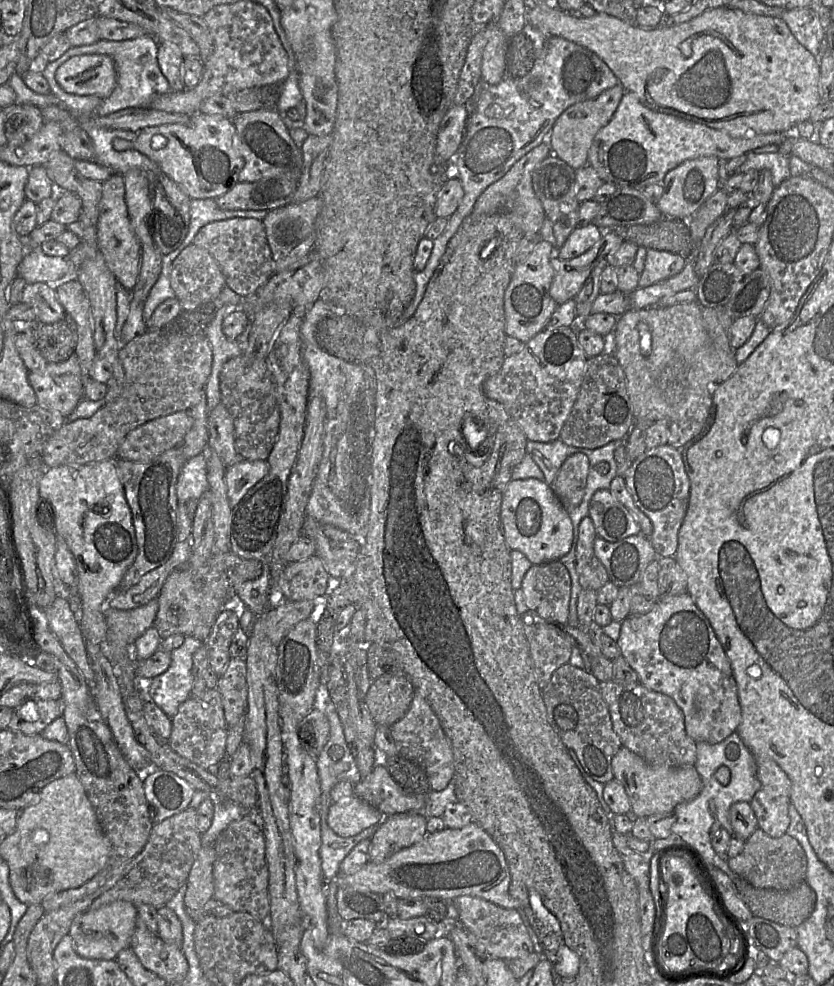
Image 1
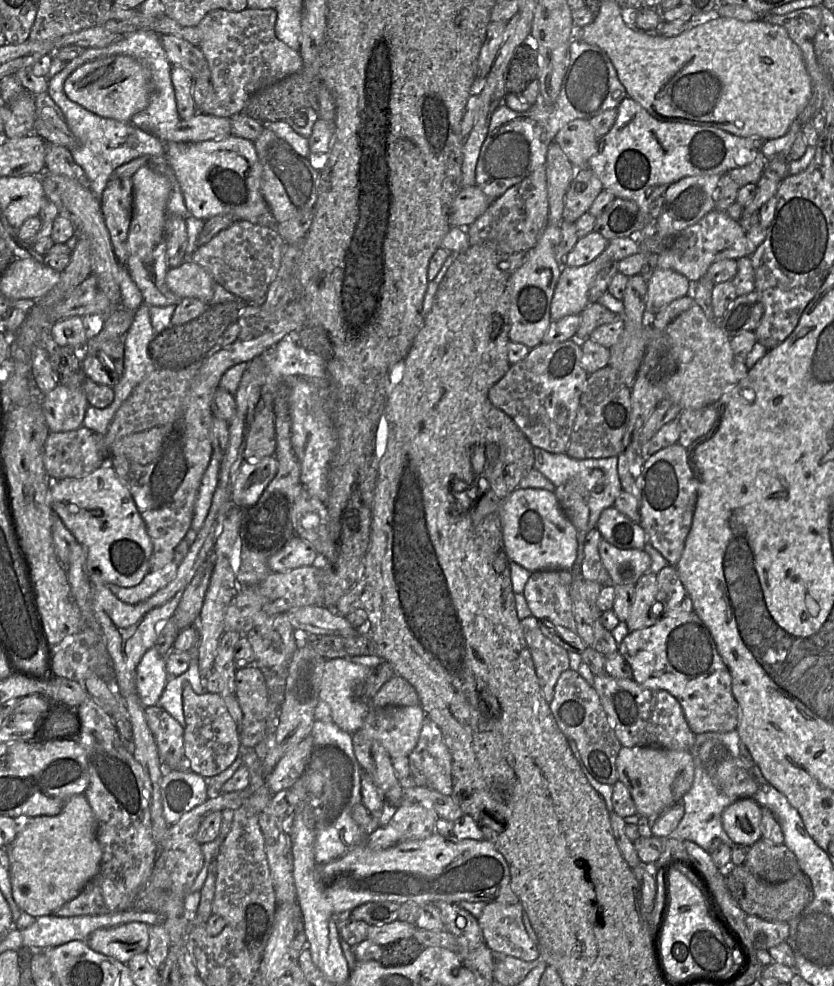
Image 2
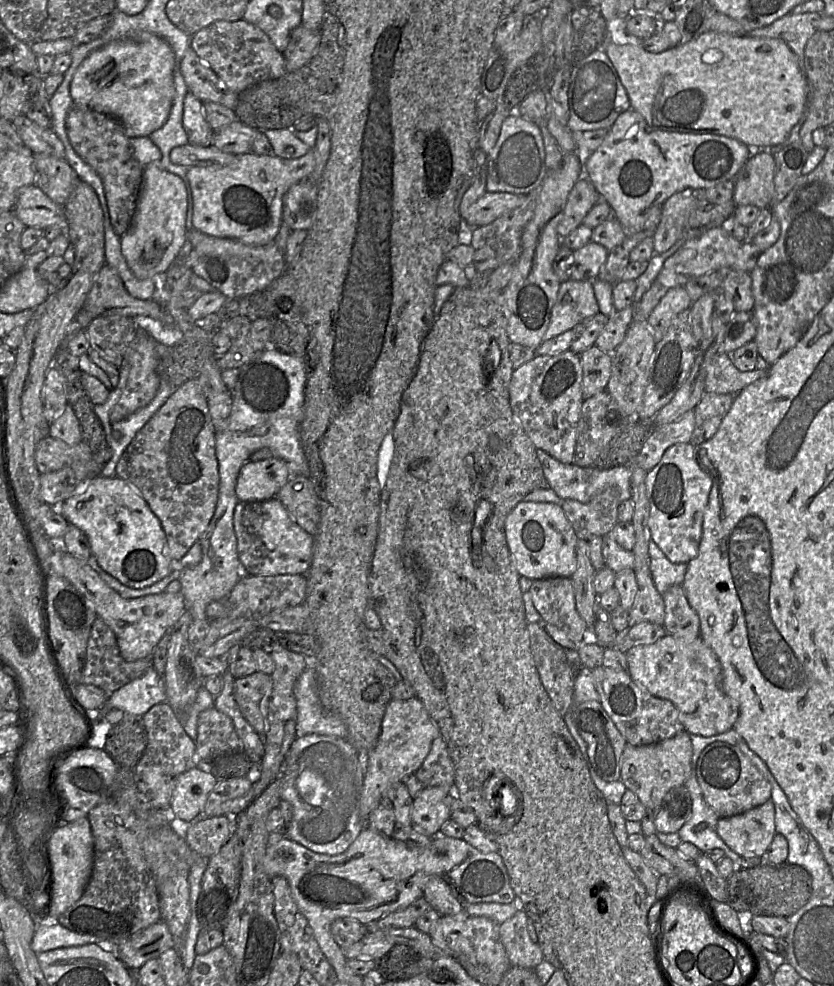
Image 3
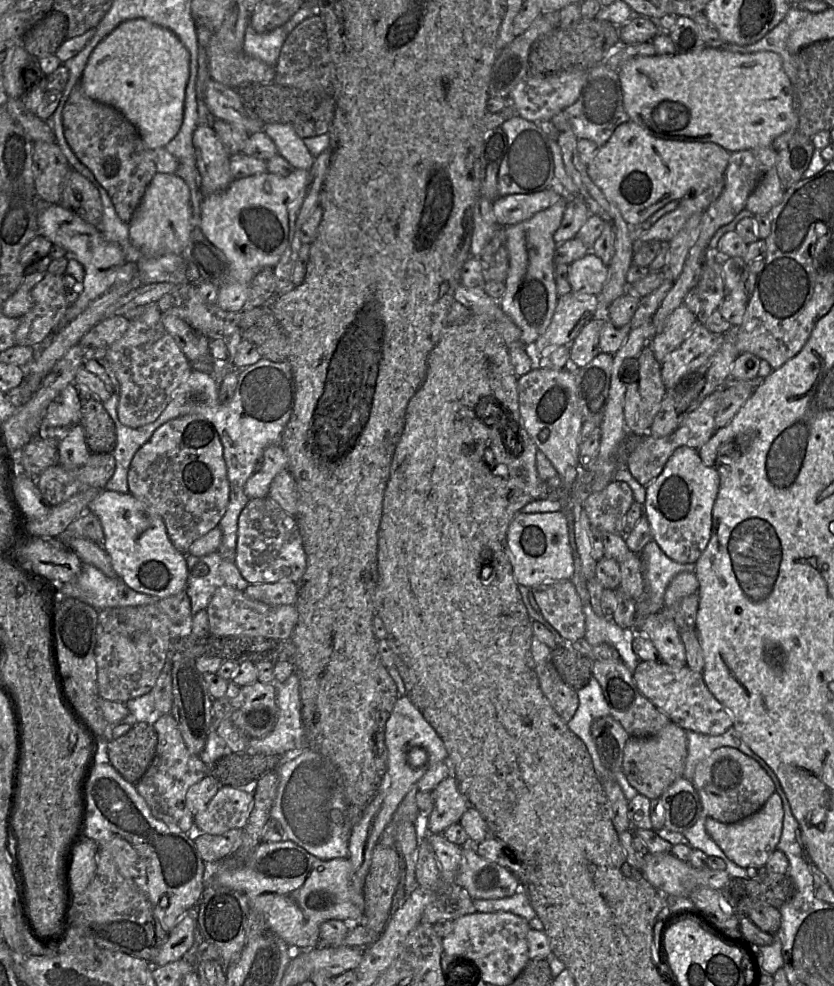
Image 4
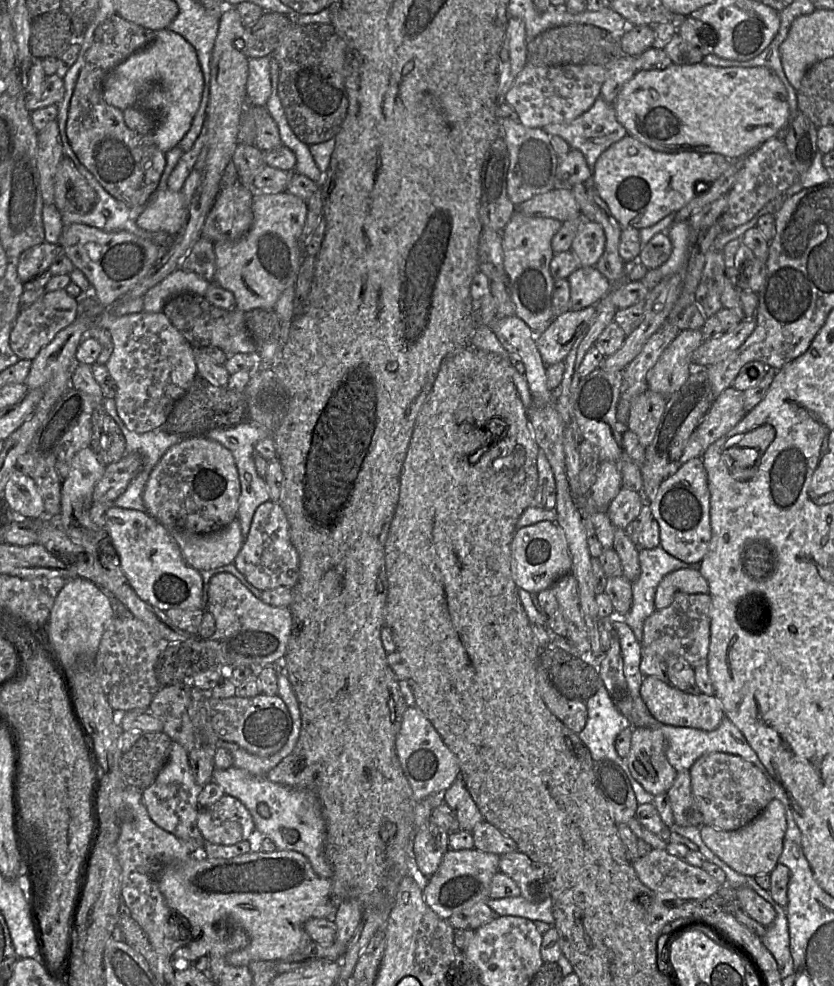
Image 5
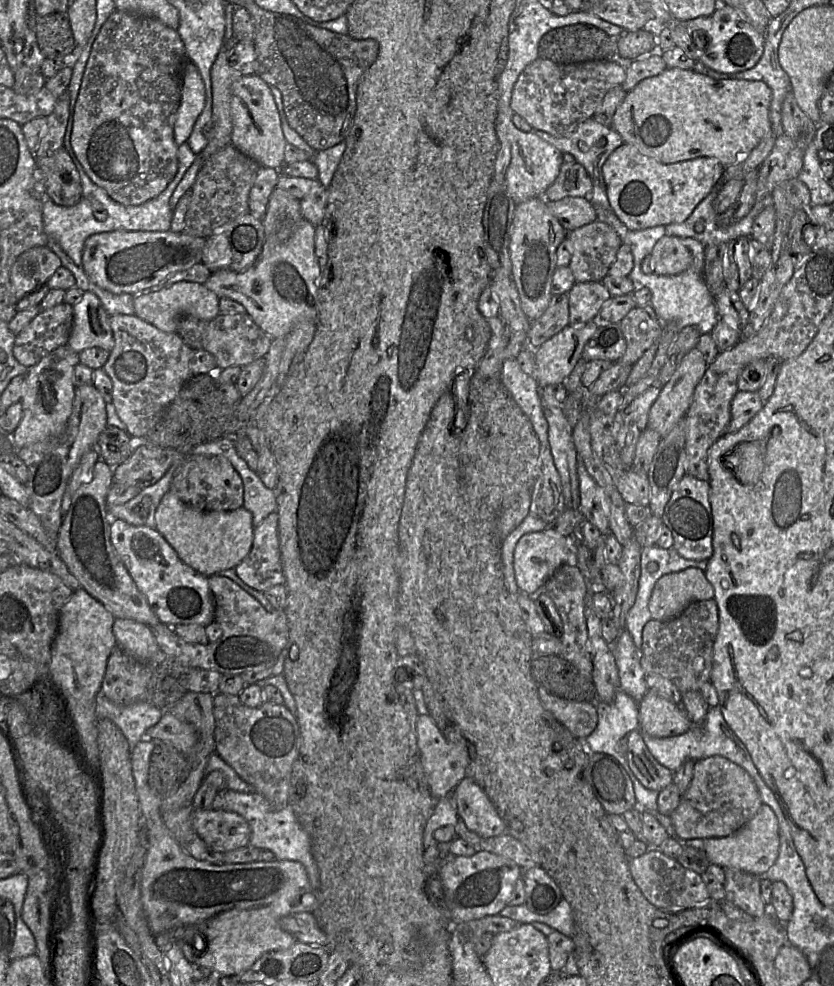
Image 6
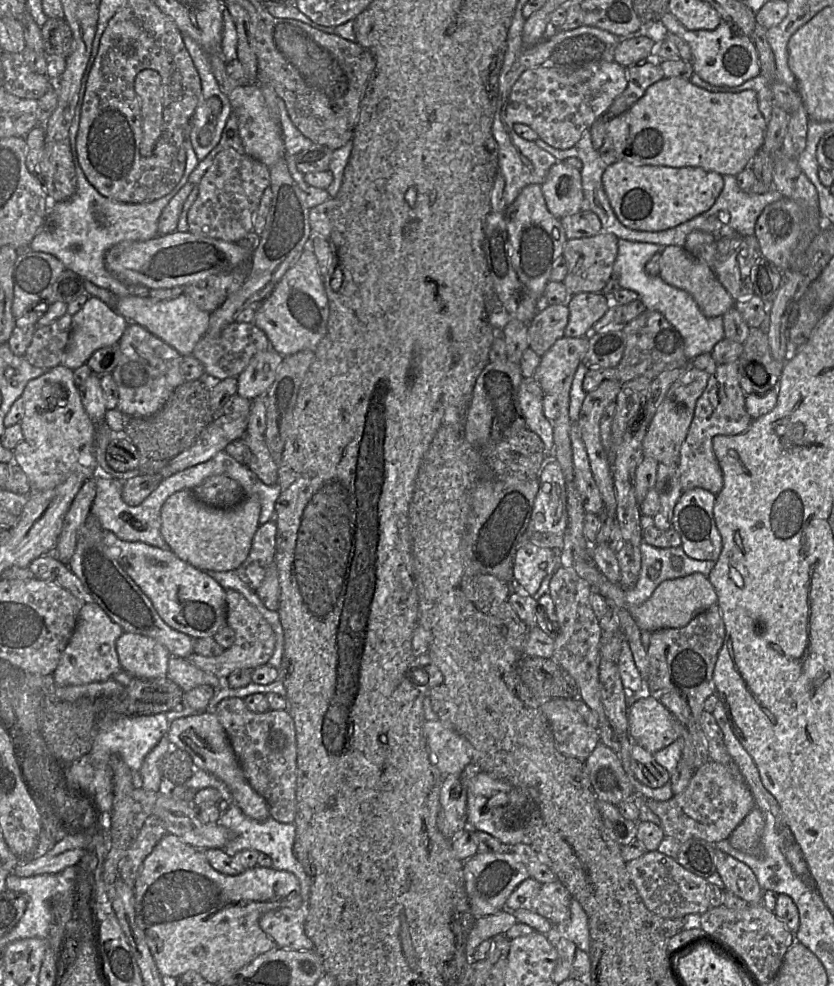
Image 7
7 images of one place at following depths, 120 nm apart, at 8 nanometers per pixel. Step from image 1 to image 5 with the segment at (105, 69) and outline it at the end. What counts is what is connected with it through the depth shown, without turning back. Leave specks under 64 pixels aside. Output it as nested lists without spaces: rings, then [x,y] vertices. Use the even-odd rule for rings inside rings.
[[[162,29],[155,31],[154,38],[153,40],[143,49],[137,51],[136,53],[132,54],[129,58],[127,58],[124,62],[119,64],[116,68],[114,68],[108,75],[105,77],[103,81],[103,98],[105,102],[111,106],[114,106],[120,110],[125,110],[124,111],[124,119],[127,125],[130,123],[133,123],[133,119],[130,116],[130,114],[133,114],[133,116],[138,117],[138,113],[133,111],[130,107],[137,107],[141,108],[145,111],[152,111],[157,119],[157,125],[154,131],[154,140],[158,148],[166,153],[169,150],[172,150],[173,148],[177,147],[179,142],[183,139],[183,137],[187,134],[189,131],[192,121],[199,110],[201,100],[202,100],[202,94],[204,90],[204,77],[203,73],[201,71],[201,67],[197,58],[196,51],[194,47],[187,42],[181,35],[177,34],[176,32],[173,32],[169,29]],[[149,84],[152,84],[150,87],[149,93],[145,94],[143,93],[143,90],[148,87]],[[130,108],[130,109],[128,109]]]

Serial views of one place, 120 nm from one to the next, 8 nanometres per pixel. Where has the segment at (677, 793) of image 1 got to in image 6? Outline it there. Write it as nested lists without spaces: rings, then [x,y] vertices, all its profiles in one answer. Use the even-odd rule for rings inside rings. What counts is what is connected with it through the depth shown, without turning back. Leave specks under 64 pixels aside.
[[[640,730],[628,735],[628,751],[625,758],[633,775],[648,790],[659,792],[673,783],[674,772],[653,757]]]

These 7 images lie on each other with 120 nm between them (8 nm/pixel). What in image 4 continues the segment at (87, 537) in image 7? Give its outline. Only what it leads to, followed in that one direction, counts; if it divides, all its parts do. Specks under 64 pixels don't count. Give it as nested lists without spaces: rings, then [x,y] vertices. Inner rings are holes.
[[[79,423],[73,425],[67,435],[58,443],[59,464],[67,470],[78,469],[86,464],[91,451],[84,436],[84,428]]]

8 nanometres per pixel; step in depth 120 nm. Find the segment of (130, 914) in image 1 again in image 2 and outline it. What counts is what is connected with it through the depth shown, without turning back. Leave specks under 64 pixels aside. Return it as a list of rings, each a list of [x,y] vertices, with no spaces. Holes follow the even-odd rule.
[[[134,921],[97,929],[86,942],[92,950],[127,964],[133,956],[147,952],[149,925]]]

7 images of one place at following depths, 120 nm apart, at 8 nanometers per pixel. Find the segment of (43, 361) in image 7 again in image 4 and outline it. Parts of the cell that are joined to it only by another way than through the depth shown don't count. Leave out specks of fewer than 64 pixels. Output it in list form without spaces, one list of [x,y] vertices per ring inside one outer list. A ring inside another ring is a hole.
[[[47,272],[31,290],[32,308],[19,318],[15,345],[35,347],[51,336],[70,305],[62,275]]]

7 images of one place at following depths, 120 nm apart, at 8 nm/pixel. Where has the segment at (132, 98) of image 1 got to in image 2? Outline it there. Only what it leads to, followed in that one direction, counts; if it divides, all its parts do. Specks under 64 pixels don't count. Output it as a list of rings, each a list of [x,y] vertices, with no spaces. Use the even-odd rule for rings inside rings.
[[[138,30],[127,35],[123,35],[118,41],[105,46],[96,48],[87,48],[78,57],[69,61],[65,65],[65,70],[68,67],[74,67],[75,70],[94,60],[114,56],[114,55],[127,55],[137,59],[149,71],[149,88],[150,97],[147,107],[141,112],[135,114],[130,123],[142,131],[151,133],[169,133],[174,130],[181,120],[177,112],[177,104],[175,99],[175,91],[171,81],[171,67],[164,48],[160,42],[160,35],[152,30]]]

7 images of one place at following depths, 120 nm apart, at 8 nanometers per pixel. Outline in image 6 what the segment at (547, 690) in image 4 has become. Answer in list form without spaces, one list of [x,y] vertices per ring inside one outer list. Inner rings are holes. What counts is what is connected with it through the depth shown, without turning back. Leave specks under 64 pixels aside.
[[[538,686],[538,692],[544,707],[574,737],[585,740],[597,727],[598,714],[595,703],[562,699],[548,692],[543,686]]]

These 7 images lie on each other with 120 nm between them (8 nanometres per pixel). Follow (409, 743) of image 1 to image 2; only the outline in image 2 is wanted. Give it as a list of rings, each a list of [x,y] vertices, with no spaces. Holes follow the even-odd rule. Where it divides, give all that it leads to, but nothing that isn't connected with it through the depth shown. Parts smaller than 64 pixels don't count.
[[[425,719],[420,731],[418,743],[408,755],[408,760],[410,781],[406,783],[429,787],[444,795],[452,795],[452,756],[444,741],[442,731],[431,719]]]

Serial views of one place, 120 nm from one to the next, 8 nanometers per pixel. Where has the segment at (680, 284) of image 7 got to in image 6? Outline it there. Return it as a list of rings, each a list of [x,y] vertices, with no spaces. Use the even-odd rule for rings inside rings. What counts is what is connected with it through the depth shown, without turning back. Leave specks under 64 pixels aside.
[[[662,236],[650,253],[653,272],[658,275],[677,275],[688,270],[692,255],[679,237]]]

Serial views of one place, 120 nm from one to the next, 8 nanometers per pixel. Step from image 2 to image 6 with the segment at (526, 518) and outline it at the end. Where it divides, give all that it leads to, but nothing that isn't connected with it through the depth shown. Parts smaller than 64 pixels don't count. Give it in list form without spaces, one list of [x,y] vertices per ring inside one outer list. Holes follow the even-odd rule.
[[[552,530],[533,532],[520,538],[514,552],[514,570],[522,593],[533,594],[557,569],[570,562],[570,539]]]

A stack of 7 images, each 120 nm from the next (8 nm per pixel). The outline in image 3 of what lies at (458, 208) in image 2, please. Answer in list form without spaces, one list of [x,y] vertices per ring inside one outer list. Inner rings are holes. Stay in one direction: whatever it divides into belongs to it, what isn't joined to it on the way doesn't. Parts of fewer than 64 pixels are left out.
[[[486,192],[466,211],[464,221],[471,228],[485,226],[506,212],[517,208],[524,195],[507,192]]]

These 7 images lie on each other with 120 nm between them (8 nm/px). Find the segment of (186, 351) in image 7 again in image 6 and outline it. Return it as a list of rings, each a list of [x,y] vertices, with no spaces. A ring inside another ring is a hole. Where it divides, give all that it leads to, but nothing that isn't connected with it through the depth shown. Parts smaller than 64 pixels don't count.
[[[189,281],[176,282],[150,293],[140,293],[134,297],[133,304],[134,315],[168,333],[177,333],[177,321],[181,315],[188,314],[210,322],[220,314],[217,295],[204,284]]]

